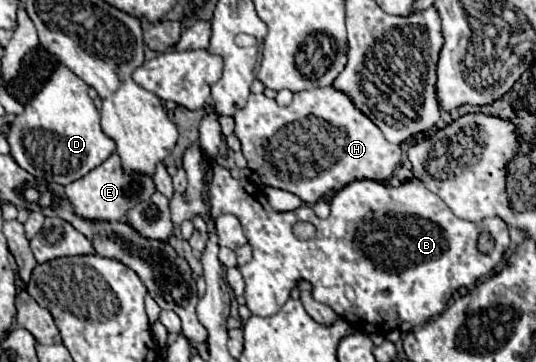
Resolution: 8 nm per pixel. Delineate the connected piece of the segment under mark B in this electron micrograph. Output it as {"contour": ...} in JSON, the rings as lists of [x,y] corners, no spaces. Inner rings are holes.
{"contour":[[[214,164],[212,172],[212,216],[236,216],[254,252],[252,262],[238,266],[246,284],[246,306],[254,316],[274,316],[288,300],[294,284],[298,280],[308,280],[312,284],[314,300],[328,304],[354,330],[364,332],[366,326],[374,326],[372,330],[376,330],[378,334],[386,334],[390,330],[396,330],[402,322],[410,322],[414,326],[426,324],[432,316],[438,316],[446,308],[446,302],[450,300],[454,290],[470,286],[480,276],[488,274],[502,260],[502,254],[510,244],[506,222],[502,222],[500,218],[484,218],[482,222],[456,218],[450,208],[436,194],[426,190],[426,186],[422,186],[422,182],[418,182],[416,178],[402,182],[398,188],[374,180],[354,180],[334,194],[330,202],[330,216],[326,220],[320,220],[310,206],[300,206],[298,210],[284,214],[276,212],[268,204],[260,204],[256,196],[250,196],[242,188],[242,182],[232,178],[230,172],[222,166]],[[300,220],[312,222],[316,226],[314,238],[300,242],[292,234],[292,226]],[[482,232],[490,234],[494,242],[494,248],[488,254],[482,254],[478,250],[478,238]]]}

